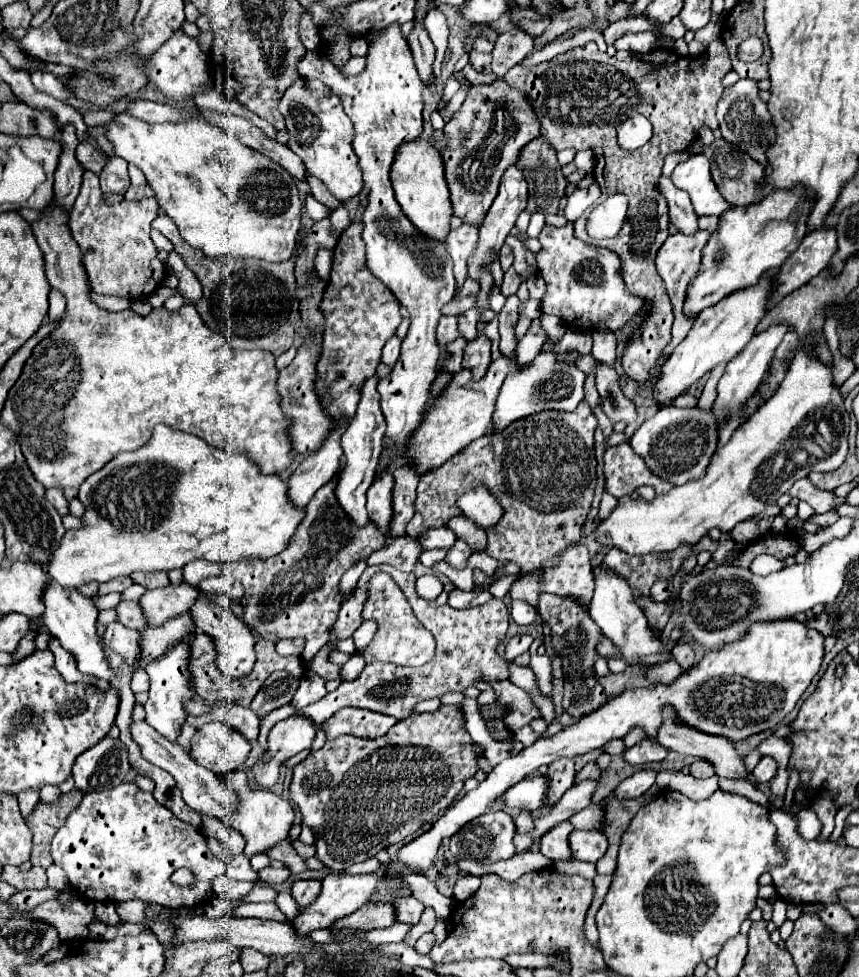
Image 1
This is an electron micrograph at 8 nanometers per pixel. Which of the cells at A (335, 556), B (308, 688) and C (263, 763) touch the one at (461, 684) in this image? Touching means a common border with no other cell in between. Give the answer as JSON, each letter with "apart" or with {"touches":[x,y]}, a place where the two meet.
{"A":{"touches":[336,620]},"B":{"touches":[312,702]},"C":{"touches":[308,718]}}

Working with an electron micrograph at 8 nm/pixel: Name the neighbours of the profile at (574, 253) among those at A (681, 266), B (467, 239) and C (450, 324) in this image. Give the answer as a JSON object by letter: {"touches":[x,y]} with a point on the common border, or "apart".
{"A":"apart","B":"apart","C":"apart"}

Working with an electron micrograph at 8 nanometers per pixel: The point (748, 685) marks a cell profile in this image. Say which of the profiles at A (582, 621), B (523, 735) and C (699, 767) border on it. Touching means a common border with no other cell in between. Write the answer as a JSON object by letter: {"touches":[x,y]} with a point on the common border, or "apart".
{"A":{"touches":[591,712]},"B":{"touches":[532,743]},"C":"apart"}

